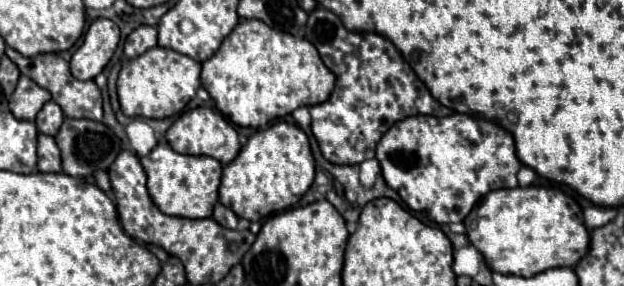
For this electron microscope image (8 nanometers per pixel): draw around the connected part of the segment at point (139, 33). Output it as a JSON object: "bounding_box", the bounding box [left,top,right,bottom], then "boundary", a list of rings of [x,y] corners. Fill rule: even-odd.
{"bounding_box":[124,26,158,58],"boundary":[[[138,26],[138,28],[132,30],[130,36],[126,38],[124,54],[126,54],[128,58],[136,58],[136,56],[144,54],[146,50],[150,50],[150,48],[156,46],[156,36],[158,36],[156,26]]]}

